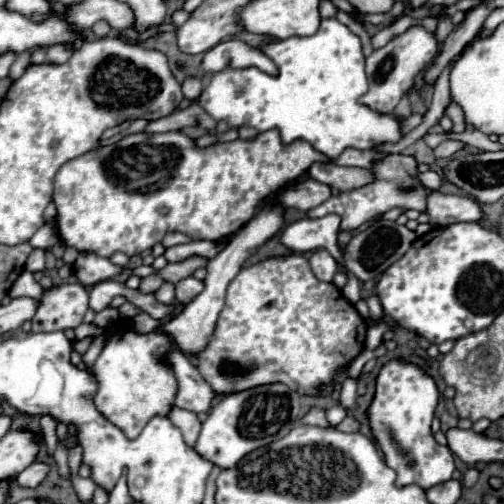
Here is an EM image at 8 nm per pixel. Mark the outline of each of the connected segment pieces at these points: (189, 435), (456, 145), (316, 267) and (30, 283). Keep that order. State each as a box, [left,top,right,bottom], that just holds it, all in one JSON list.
[[168,407,200,447],[434,139,464,159],[310,249,338,283],[8,271,46,299]]

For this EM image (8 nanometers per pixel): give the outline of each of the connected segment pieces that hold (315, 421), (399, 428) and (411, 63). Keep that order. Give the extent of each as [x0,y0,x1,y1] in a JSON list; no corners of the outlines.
[[302,409,326,427],[370,361,454,489],[362,25,438,113]]

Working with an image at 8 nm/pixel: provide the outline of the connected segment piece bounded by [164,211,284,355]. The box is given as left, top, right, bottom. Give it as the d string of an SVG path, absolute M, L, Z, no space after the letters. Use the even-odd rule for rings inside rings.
M258 211L250 219L250 223L246 227L242 227L242 231L238 231L234 235L234 239L214 259L208 259L206 277L204 277L204 291L200 295L196 295L194 301L190 301L186 305L186 309L178 317L174 317L170 323L164 325L164 329L168 333L172 333L174 339L178 339L178 347L182 347L182 351L194 355L194 353L202 351L202 347L206 347L206 339L210 339L210 335L214 331L214 325L216 325L216 319L218 319L218 315L220 315L220 311L224 307L224 297L226 297L226 289L228 289L230 281L242 269L242 263L260 245L264 245L270 237L274 237L284 227L282 215L284 215L284 211Z

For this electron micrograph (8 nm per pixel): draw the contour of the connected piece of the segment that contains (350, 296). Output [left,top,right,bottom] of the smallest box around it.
[342,271,360,303]

